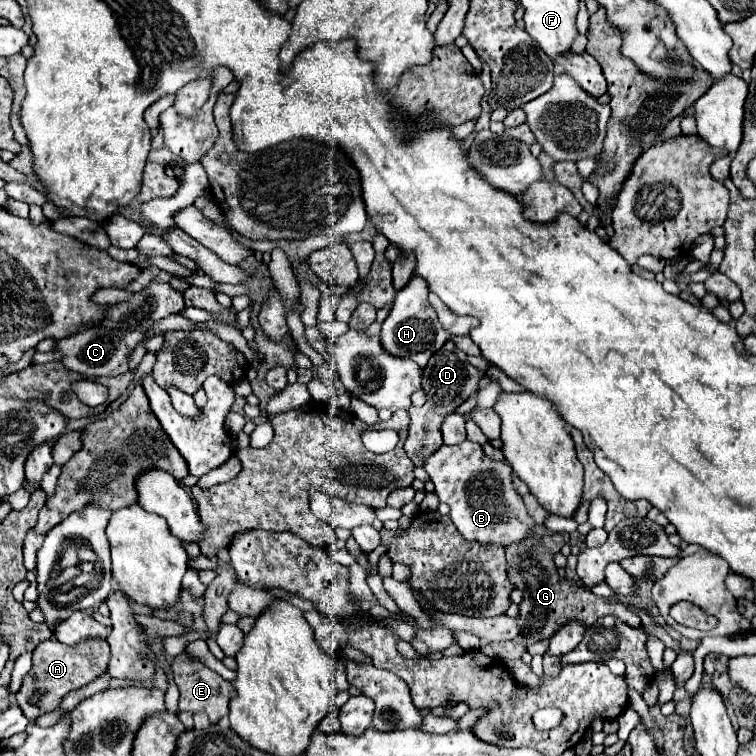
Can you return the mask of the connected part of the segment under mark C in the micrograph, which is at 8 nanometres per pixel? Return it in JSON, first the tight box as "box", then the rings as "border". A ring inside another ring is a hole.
{"box":[53,282,185,378],"border":[[[153,282],[151,288],[141,290],[135,298],[115,304],[111,308],[111,312],[107,312],[101,326],[95,326],[87,332],[69,336],[67,340],[59,340],[53,350],[61,354],[61,362],[67,366],[67,370],[73,370],[77,374],[83,374],[89,378],[119,376],[119,374],[127,372],[127,358],[133,352],[133,348],[137,346],[137,342],[143,338],[143,334],[149,330],[149,326],[159,318],[165,318],[173,312],[181,312],[183,308],[185,308],[185,304],[183,304],[181,292],[171,290],[171,286],[167,282]],[[125,342],[131,342],[131,348]]]}

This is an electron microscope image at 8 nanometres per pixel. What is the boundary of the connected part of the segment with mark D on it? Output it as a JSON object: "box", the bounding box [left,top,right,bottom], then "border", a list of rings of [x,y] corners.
{"box":[405,340,483,466],"border":[[[447,340],[447,344],[431,356],[431,360],[423,370],[423,380],[421,380],[421,388],[425,392],[427,402],[421,408],[415,406],[409,408],[411,424],[409,424],[409,436],[405,440],[405,452],[415,466],[423,466],[423,460],[443,446],[441,424],[445,416],[455,412],[467,398],[477,396],[477,392],[481,390],[481,380],[483,380],[483,372],[473,368],[467,362],[467,354],[455,348],[451,340]]]}

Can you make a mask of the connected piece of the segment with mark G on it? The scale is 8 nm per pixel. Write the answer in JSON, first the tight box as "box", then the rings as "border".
{"box":[507,526,641,642],"border":[[[535,526],[535,530],[527,536],[527,540],[507,548],[509,580],[515,582],[515,588],[523,592],[523,602],[519,604],[519,616],[517,616],[521,636],[527,642],[549,640],[567,622],[579,620],[585,628],[589,628],[597,618],[607,614],[615,616],[617,620],[623,620],[631,628],[639,628],[641,618],[635,612],[631,612],[623,602],[595,596],[589,588],[583,588],[573,580],[559,578],[557,568],[553,564],[553,556],[559,552],[559,548],[565,542],[569,542],[569,534],[565,532],[559,534],[559,532],[551,532],[545,526]]]}

